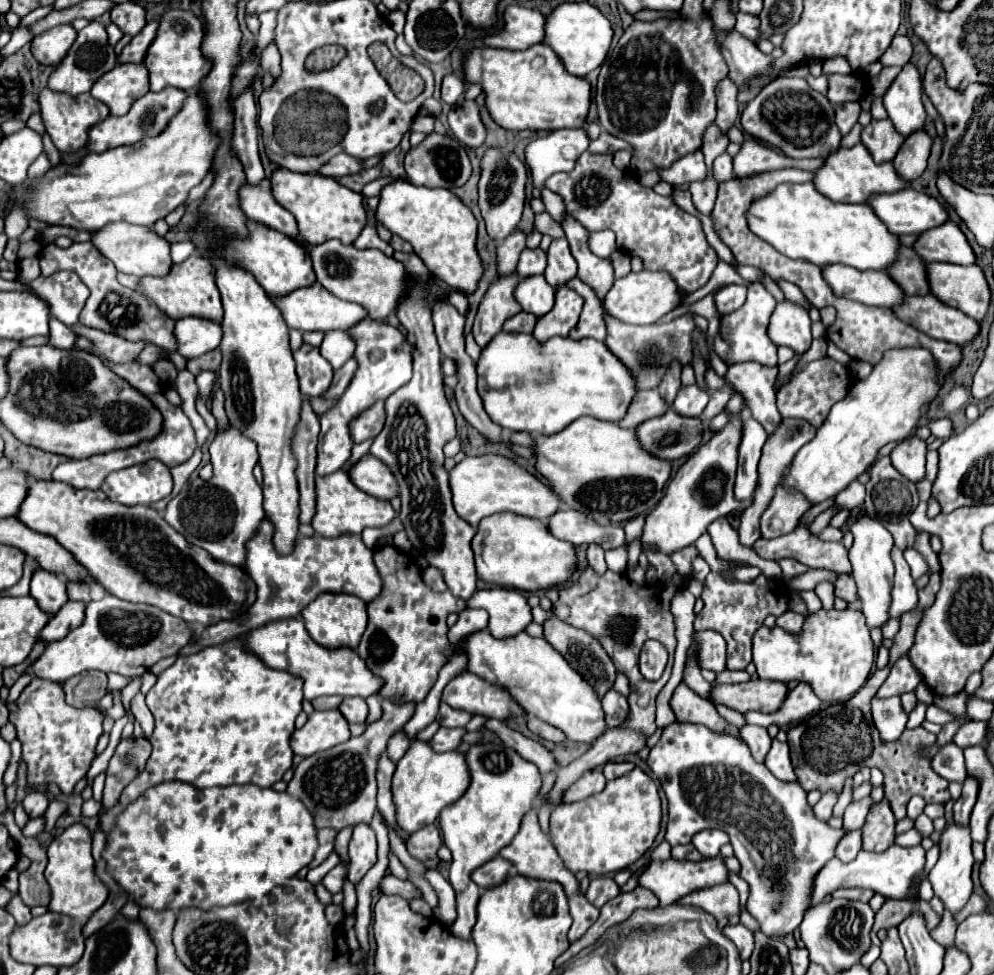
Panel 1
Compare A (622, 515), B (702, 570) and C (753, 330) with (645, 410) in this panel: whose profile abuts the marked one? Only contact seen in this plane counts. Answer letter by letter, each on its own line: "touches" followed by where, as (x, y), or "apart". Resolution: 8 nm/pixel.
A: touches (624, 427)
B: apart
C: apart

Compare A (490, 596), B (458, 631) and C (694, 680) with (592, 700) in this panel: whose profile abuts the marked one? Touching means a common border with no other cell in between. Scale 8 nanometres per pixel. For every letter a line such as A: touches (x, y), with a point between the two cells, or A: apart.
A: touches (503, 638)
B: touches (470, 635)
C: apart

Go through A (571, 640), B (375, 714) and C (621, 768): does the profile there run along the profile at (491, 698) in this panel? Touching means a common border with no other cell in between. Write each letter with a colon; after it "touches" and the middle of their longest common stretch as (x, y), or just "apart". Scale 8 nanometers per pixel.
A: apart
B: apart
C: apart

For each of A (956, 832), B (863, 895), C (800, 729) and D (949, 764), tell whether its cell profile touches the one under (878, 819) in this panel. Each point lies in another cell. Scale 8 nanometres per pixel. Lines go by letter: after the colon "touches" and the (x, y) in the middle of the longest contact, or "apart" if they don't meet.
A: apart
B: apart
C: touches (891, 808)
D: apart

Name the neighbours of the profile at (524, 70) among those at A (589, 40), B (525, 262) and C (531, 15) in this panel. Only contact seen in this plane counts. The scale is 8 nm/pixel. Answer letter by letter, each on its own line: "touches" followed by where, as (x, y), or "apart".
A: touches (561, 62)
B: apart
C: touches (513, 49)

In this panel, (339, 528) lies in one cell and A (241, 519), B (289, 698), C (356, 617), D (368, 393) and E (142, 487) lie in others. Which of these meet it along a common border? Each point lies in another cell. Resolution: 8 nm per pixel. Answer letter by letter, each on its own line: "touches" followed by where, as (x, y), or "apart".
A: apart
B: apart
C: apart
D: touches (331, 473)
E: apart

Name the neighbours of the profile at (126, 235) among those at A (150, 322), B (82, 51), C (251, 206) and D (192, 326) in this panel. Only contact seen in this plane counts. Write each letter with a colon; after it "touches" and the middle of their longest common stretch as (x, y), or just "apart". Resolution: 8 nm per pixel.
A: touches (104, 256)
B: apart
C: apart
D: apart

